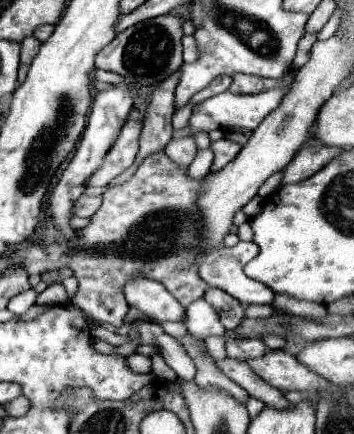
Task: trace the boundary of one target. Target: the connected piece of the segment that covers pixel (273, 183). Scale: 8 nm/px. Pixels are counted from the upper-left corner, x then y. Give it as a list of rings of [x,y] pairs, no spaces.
[[[274,173],[270,179],[266,179],[266,183],[262,183],[262,187],[258,189],[258,195],[264,199],[264,197],[268,197],[270,193],[274,193],[278,187],[280,187],[280,183],[282,183],[282,173]]]

